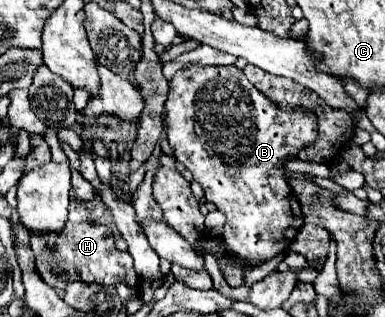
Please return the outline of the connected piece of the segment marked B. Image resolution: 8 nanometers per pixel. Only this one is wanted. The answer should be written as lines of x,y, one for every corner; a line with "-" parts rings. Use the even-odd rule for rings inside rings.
184,66
170,80
166,110
168,142
174,158
192,172
192,178
204,188
204,198
226,216
226,226
220,236
220,242
226,248
226,256
220,260
222,274
230,286
242,286
244,272
286,252
304,224
300,204
298,200
294,202
294,194
288,186
284,164
294,160
302,146
310,146
310,142
314,142
318,136
318,122
310,112
288,112
274,106
270,98
256,90
236,66

